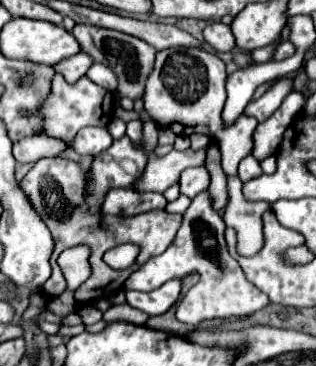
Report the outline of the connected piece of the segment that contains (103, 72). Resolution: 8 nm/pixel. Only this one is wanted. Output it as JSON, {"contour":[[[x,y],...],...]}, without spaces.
{"contour":[[[94,63],[94,65],[90,67],[90,71],[88,71],[88,77],[90,77],[96,85],[100,85],[100,87],[104,87],[104,89],[108,89],[108,91],[116,91],[116,87],[118,87],[118,77],[116,77],[116,73],[114,73],[108,65],[104,65],[104,63]]]}

